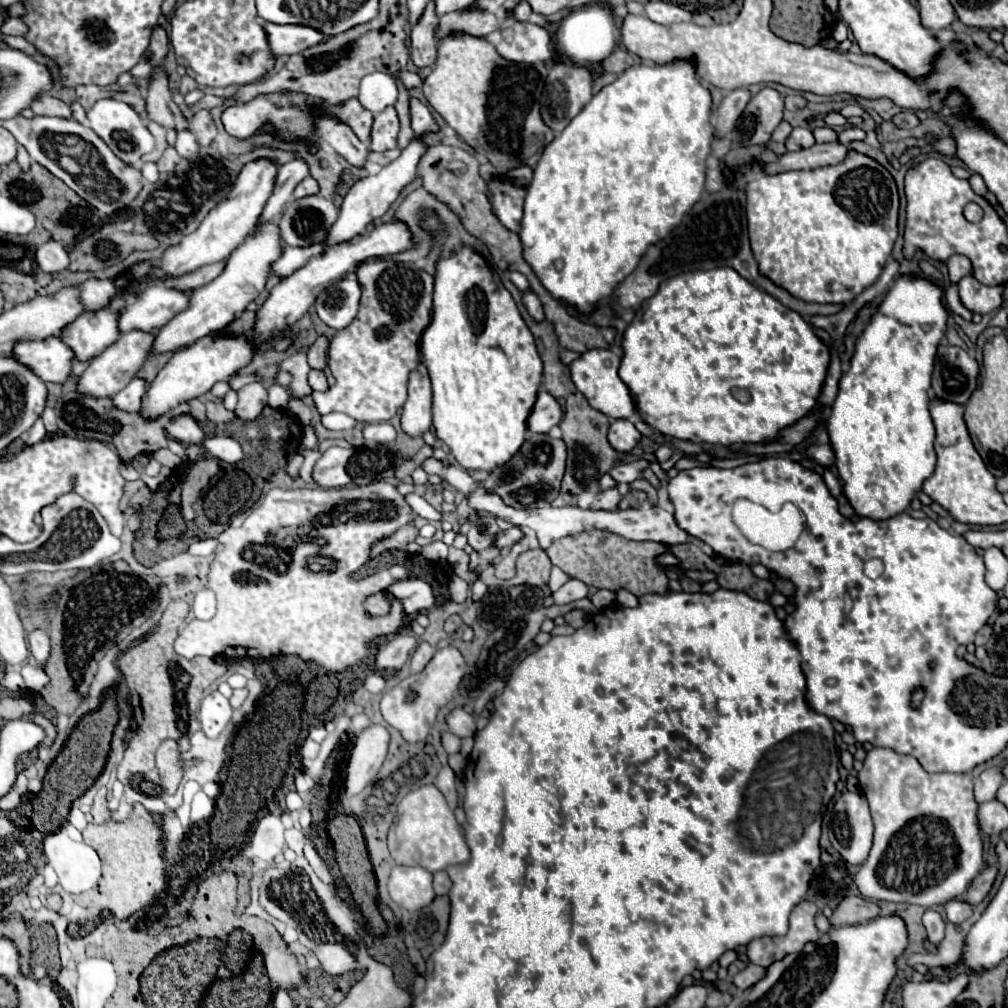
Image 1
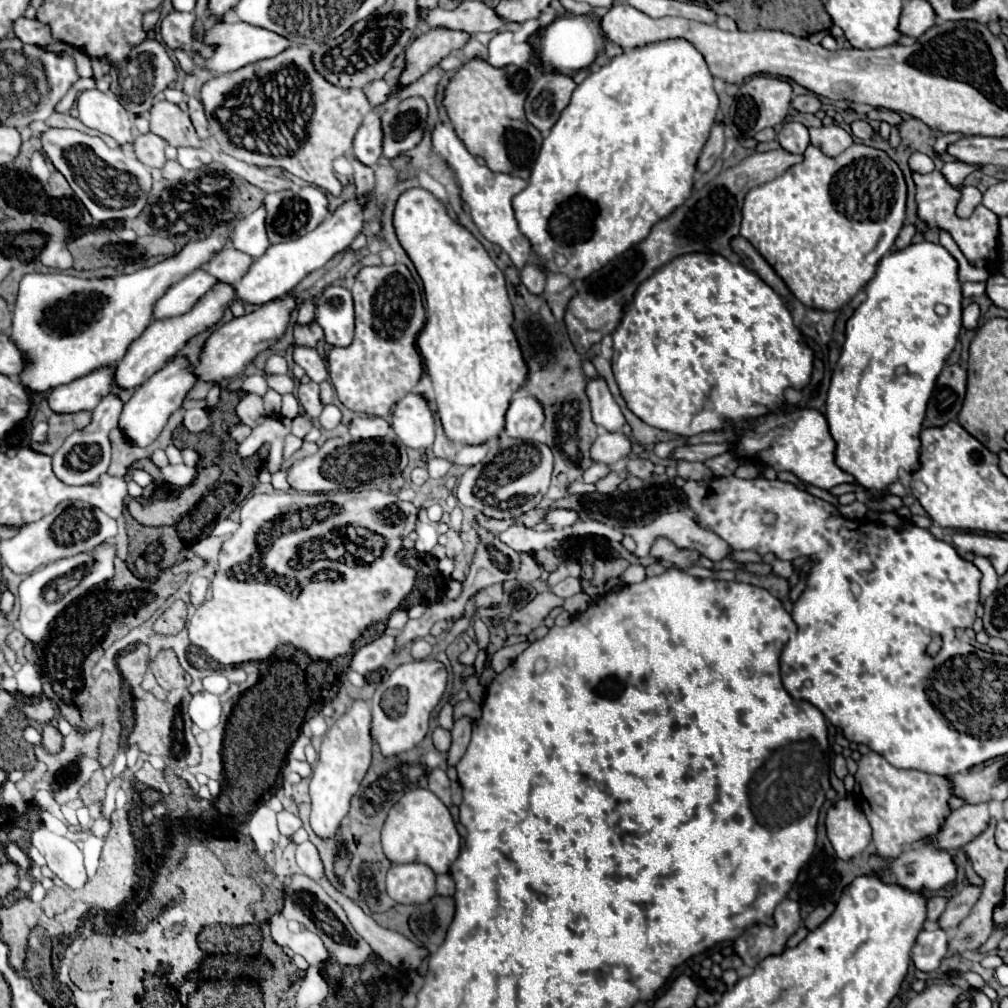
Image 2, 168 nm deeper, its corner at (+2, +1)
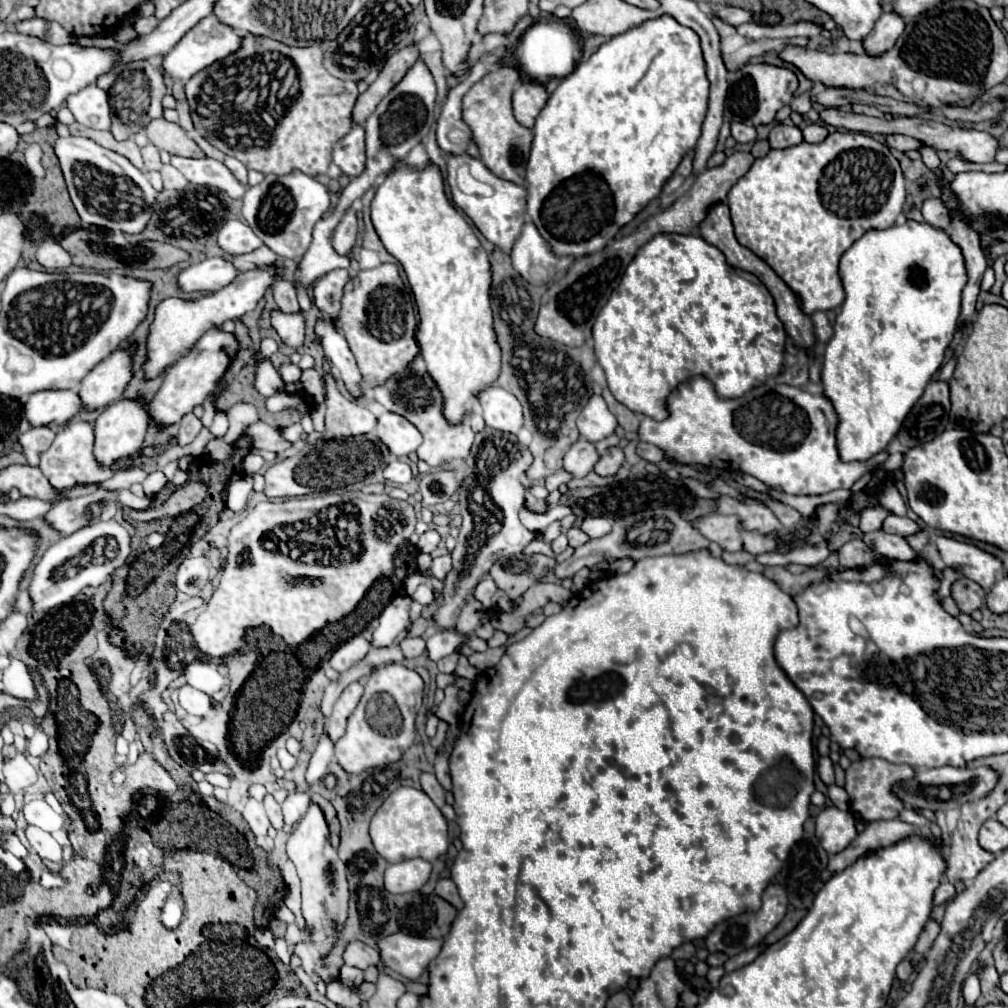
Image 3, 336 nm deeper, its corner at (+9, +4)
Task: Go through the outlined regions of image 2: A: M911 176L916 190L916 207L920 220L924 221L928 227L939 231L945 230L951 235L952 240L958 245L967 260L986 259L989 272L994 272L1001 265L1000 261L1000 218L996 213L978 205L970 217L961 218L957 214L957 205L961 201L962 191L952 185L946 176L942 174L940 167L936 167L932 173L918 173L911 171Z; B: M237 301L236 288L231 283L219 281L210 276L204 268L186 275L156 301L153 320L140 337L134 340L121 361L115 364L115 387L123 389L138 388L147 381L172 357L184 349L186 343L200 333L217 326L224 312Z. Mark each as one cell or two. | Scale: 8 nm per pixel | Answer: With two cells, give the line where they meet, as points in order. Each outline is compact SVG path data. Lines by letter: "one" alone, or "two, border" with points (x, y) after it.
A: one
B: two, border (218, 282), (187, 311), (175, 316), (155, 318), (153, 320)

